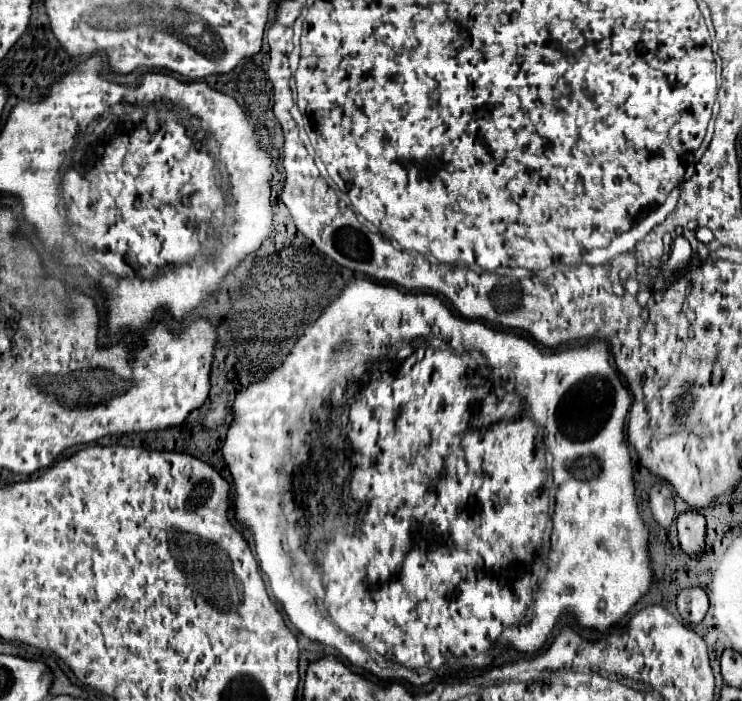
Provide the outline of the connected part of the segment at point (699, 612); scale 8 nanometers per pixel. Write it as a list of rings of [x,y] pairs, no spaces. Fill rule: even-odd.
[[[702,588],[700,592],[682,592],[678,594],[676,606],[684,622],[700,624],[708,612],[708,596]]]

